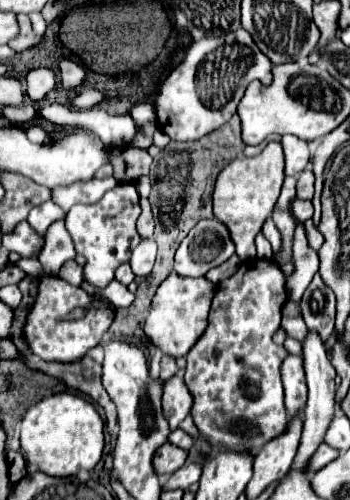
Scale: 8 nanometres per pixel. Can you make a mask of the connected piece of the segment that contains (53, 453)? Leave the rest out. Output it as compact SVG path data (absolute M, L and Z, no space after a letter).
M54 394L50 398L44 398L26 412L26 416L20 422L20 442L22 442L22 450L26 452L26 460L30 464L36 464L40 472L50 476L72 476L78 470L92 470L98 464L104 448L102 430L104 430L104 422L90 402L86 402L76 394Z

